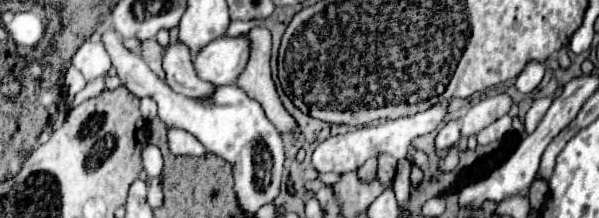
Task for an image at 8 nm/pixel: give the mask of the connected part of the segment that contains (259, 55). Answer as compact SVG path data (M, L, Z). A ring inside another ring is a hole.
M256 27L248 35L250 39L254 39L254 51L250 53L250 63L246 65L246 71L238 77L238 87L250 99L256 99L262 105L266 117L280 133L288 133L296 129L296 119L284 109L276 93L276 85L272 81L270 31L266 27Z

